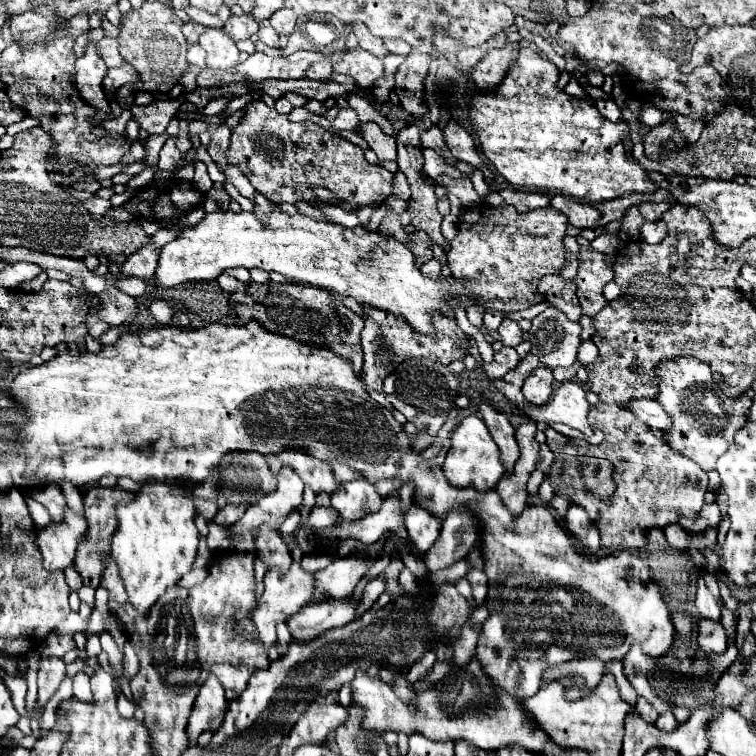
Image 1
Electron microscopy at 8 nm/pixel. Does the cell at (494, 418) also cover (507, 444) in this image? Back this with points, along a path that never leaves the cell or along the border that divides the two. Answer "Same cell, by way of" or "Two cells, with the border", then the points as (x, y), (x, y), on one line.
Same cell, by way of (493, 432)

